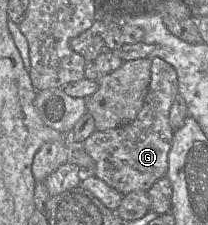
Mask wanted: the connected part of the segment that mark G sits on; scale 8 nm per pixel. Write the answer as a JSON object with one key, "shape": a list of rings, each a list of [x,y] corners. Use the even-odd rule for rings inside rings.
{"shape":[[[159,57],[152,58],[151,79],[143,106],[136,118],[123,126],[96,130],[82,142],[95,161],[94,175],[123,195],[133,191],[148,191],[168,171],[168,155],[173,141],[169,123],[170,109],[178,92],[175,69]]]}

